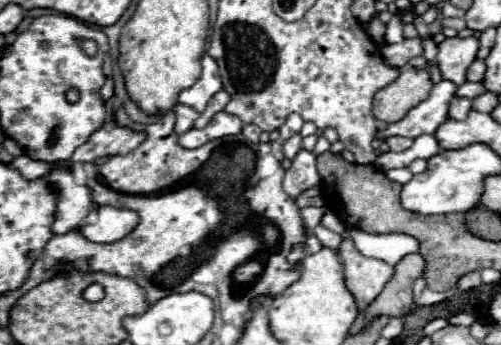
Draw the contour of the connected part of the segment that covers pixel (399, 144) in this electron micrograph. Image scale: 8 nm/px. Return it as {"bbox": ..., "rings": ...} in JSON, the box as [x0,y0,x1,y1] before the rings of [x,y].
{"bbox":[384,137,414,151],"rings":[[[386,137],[384,143],[386,143],[392,151],[404,151],[404,149],[408,149],[414,141],[412,141],[412,139],[406,139],[406,137]]]}

